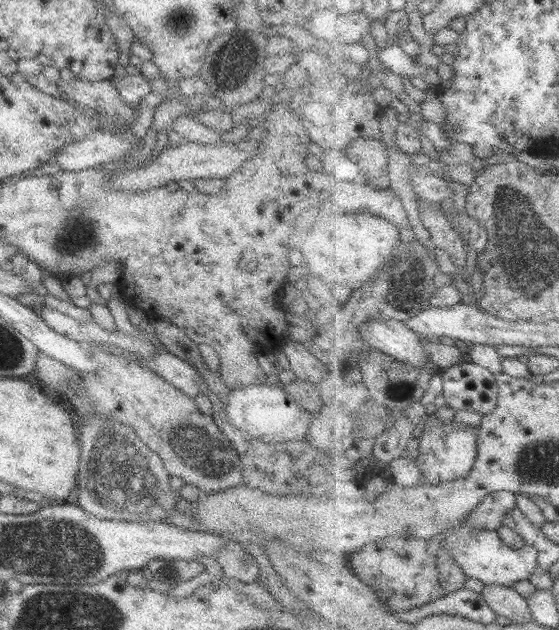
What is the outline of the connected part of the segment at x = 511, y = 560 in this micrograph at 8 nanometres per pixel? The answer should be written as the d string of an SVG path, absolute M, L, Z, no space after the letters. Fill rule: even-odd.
M469 516L458 526L444 529L441 548L446 549L454 557L457 565L473 579L486 585L502 585L509 587L517 581L529 579L529 575L538 566L539 550L531 545L523 545L519 549L507 547L499 533L495 530L474 530L468 522Z

